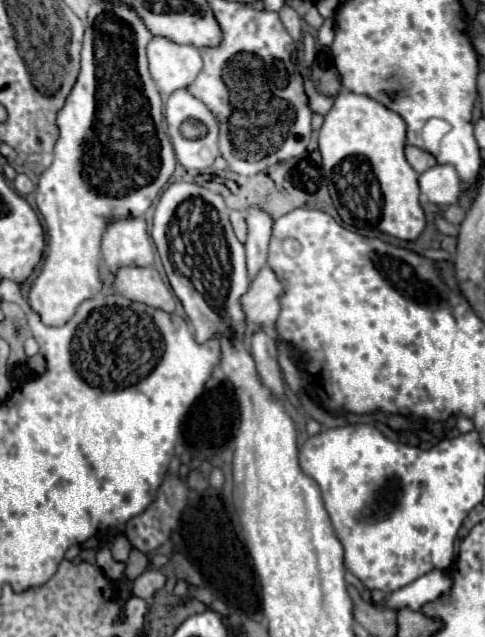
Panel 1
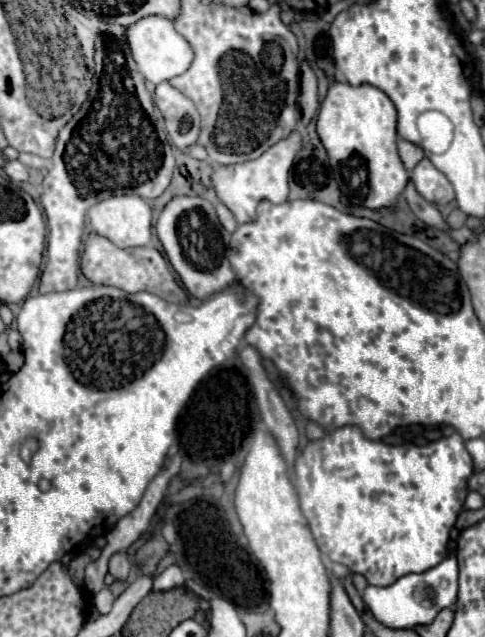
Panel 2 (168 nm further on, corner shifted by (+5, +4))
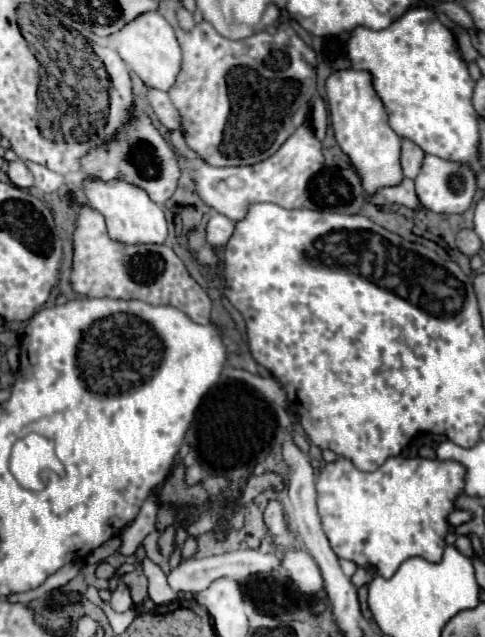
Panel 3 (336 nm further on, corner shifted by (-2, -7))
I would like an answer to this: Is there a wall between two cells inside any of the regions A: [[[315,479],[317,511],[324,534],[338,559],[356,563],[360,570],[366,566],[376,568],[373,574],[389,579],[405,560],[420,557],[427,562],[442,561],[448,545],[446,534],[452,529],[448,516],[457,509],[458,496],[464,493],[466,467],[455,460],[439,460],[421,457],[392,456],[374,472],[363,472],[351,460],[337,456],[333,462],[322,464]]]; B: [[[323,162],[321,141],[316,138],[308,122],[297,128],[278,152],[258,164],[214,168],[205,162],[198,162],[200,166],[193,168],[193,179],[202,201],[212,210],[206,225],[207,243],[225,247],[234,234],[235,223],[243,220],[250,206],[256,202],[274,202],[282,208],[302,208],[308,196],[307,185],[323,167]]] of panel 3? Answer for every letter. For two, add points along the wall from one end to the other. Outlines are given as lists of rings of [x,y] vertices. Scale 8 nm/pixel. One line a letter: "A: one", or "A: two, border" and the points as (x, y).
A: one
B: two, border (212, 212), (222, 213), (234, 223)

